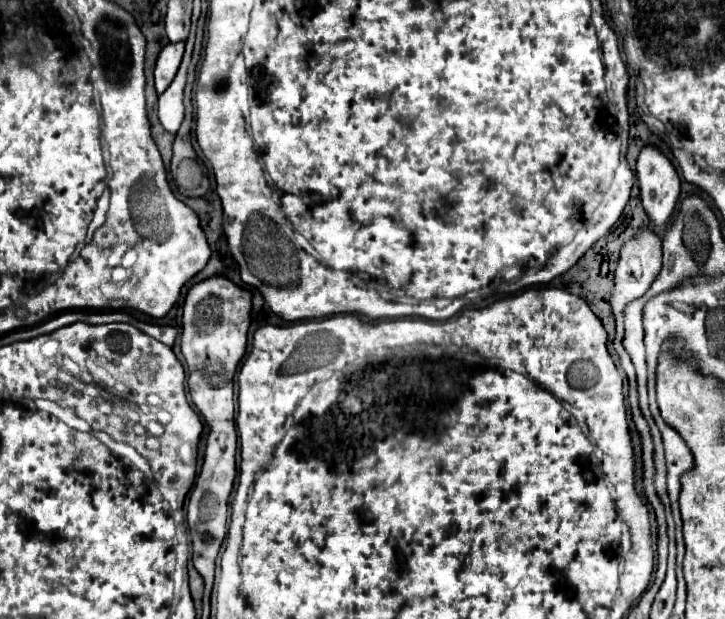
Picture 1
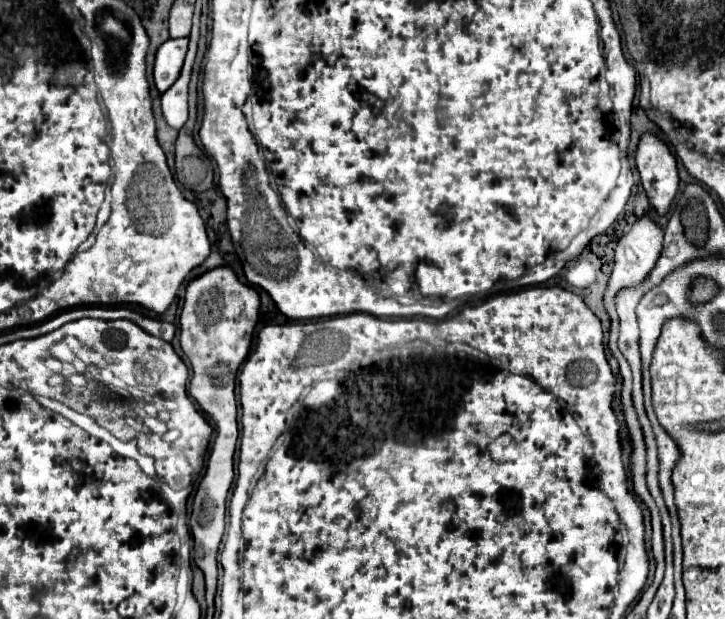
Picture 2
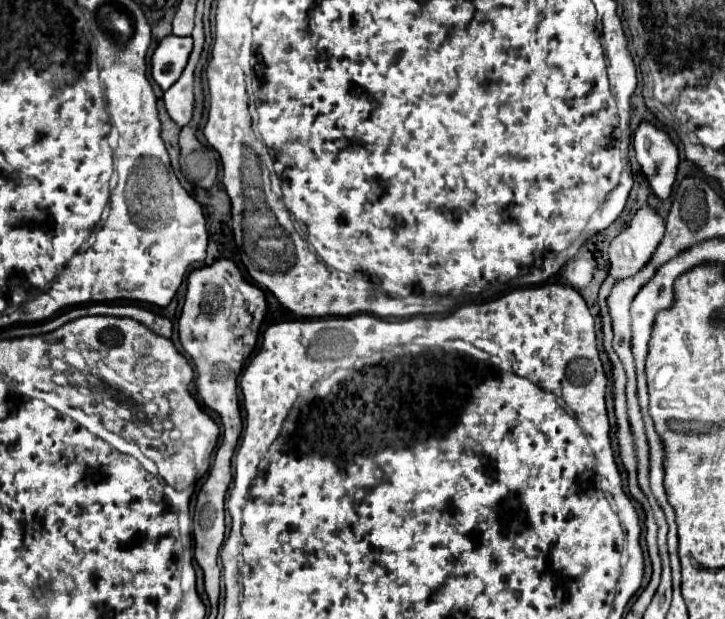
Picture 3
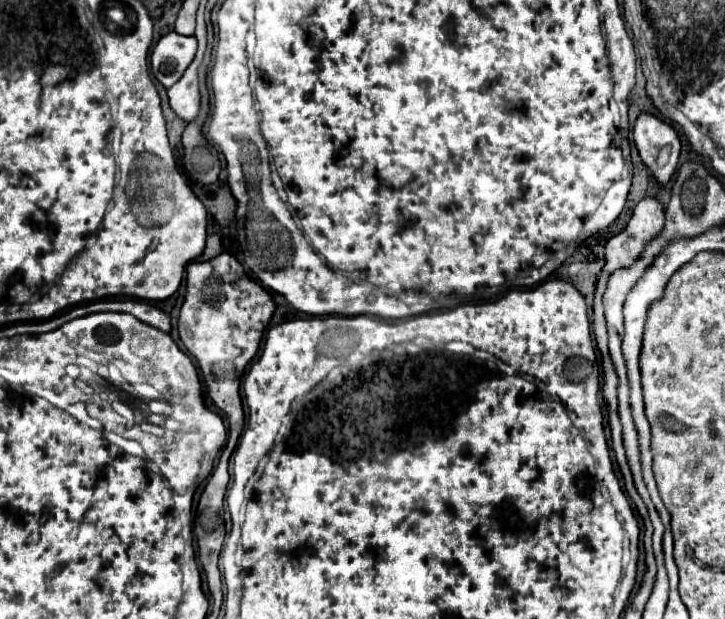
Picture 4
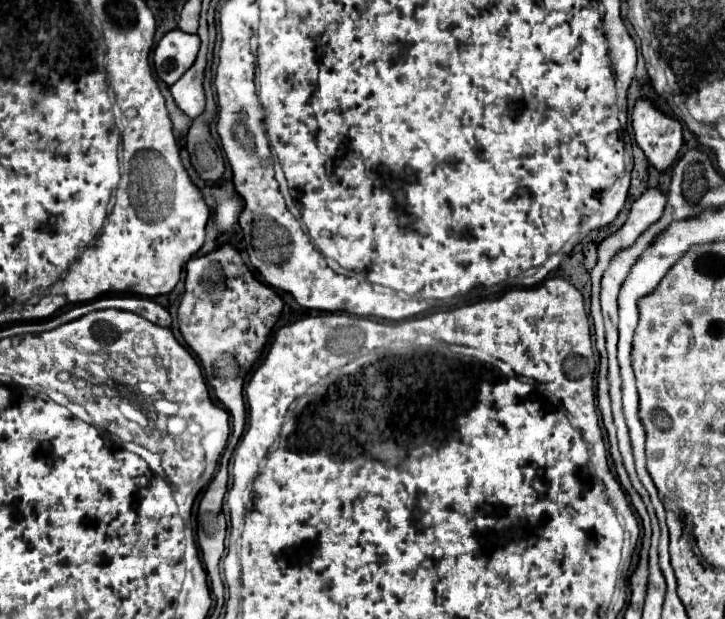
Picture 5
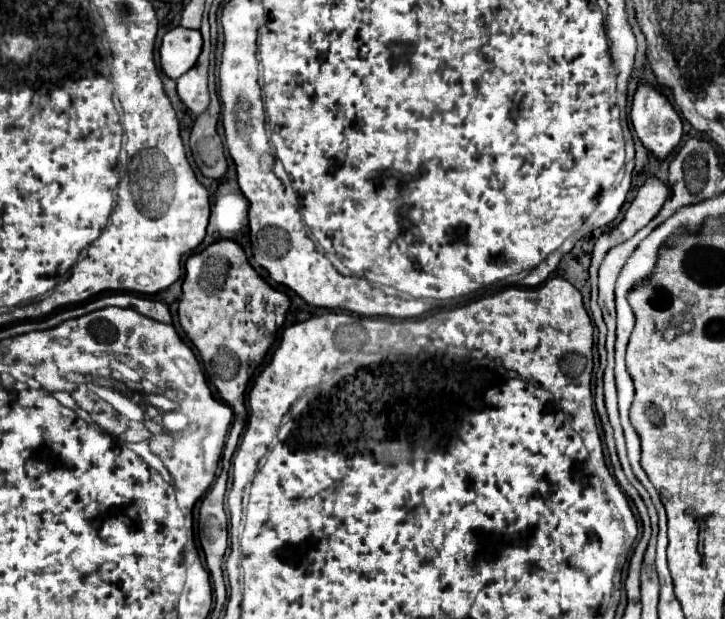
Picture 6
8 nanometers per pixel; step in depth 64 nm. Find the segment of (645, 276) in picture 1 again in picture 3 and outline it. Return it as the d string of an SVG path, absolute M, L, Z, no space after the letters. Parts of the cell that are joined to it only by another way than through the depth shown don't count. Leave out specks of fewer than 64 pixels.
M644 206L644 208L640 208L640 210L636 212L636 216L632 218L630 226L628 226L624 232L620 232L620 234L612 240L612 244L610 244L610 264L612 264L612 266L610 266L608 278L604 280L604 284L602 284L602 288L600 288L600 296L598 296L600 314L602 314L602 320L604 320L604 348L606 348L606 352L614 352L614 350L612 350L612 336L614 336L614 334L612 334L612 320L610 320L610 312L608 312L608 302L606 302L606 298L608 298L610 290L612 290L612 286L616 284L616 280L620 280L620 278L624 278L624 276L634 276L638 270L644 268L644 264L648 264L648 260L652 258L654 250L658 248L662 236L664 236L664 220L662 220L652 208Z

